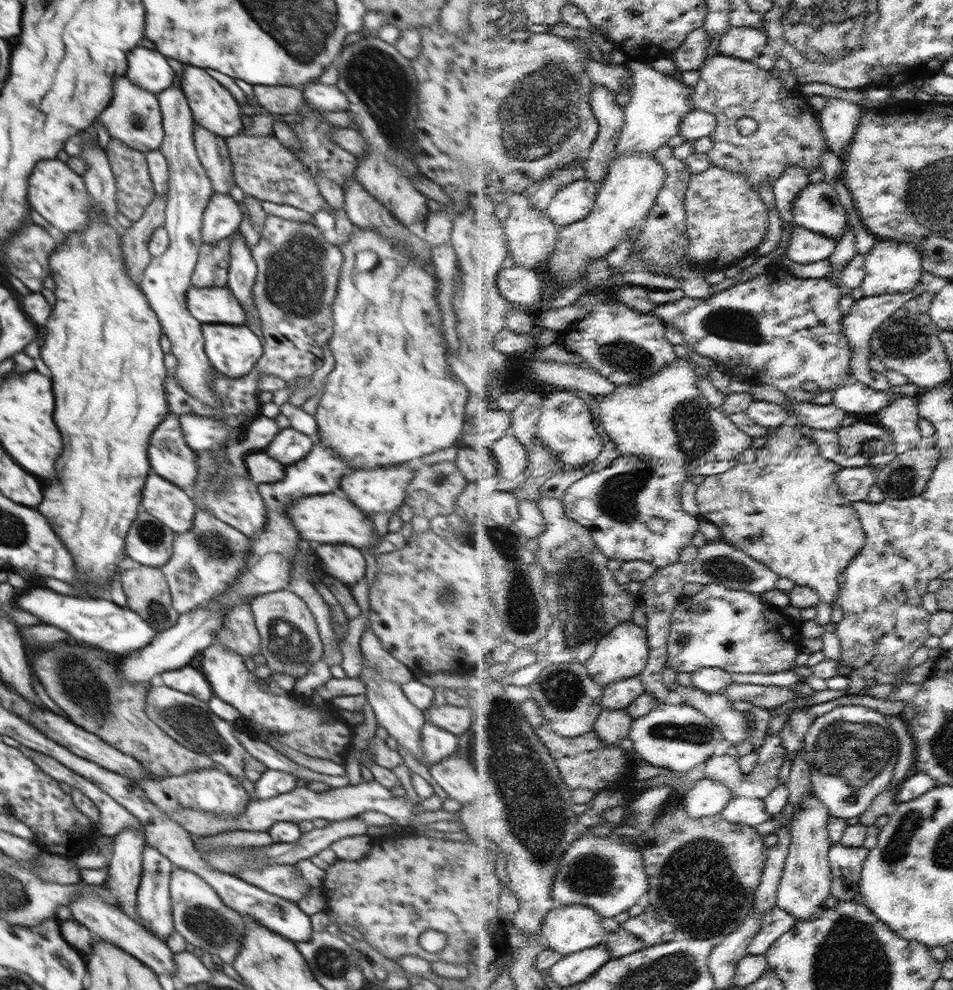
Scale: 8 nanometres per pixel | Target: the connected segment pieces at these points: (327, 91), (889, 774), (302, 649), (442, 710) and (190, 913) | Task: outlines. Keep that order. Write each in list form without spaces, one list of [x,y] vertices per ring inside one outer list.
[[[316,81],[306,84],[302,95],[305,102],[318,110],[336,112],[348,109],[348,98],[336,85],[328,86]]]
[[[843,705],[819,717],[807,738],[808,761],[813,766],[813,781],[816,795],[824,799],[833,815],[850,820],[862,816],[874,800],[884,792],[897,774],[901,757],[901,740],[886,714],[876,708],[860,705]]]
[[[286,588],[253,598],[251,608],[261,638],[261,654],[266,658],[266,671],[290,674],[296,679],[306,675],[312,663],[324,654],[317,623],[306,602]]]
[[[447,703],[426,708],[423,714],[430,723],[458,735],[464,740],[467,738],[469,727],[472,724],[472,711],[469,706],[459,707]]]
[[[176,867],[172,869],[169,893],[172,902],[174,928],[183,938],[201,948],[212,962],[231,964],[242,947],[244,918],[222,902],[218,893],[195,872]]]

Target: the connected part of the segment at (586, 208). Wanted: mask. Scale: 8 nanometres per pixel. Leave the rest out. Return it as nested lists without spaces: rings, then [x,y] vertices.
[[[589,178],[564,187],[550,205],[550,217],[561,227],[586,220],[596,208],[601,187],[601,184]]]

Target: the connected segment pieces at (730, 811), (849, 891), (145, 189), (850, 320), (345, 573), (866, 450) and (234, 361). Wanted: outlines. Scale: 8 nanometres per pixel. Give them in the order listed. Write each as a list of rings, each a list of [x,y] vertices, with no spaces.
[[[735,797],[724,810],[724,817],[732,822],[760,826],[770,822],[774,816],[768,811],[767,802],[760,798]]]
[[[844,843],[833,845],[831,852],[832,868],[835,872],[833,892],[838,900],[851,901],[861,893],[863,868],[871,850],[862,847],[846,846]]]
[[[111,138],[104,150],[116,180],[117,210],[136,222],[156,197],[146,156]]]
[[[925,288],[912,290],[911,292],[904,292],[900,294],[886,294],[878,296],[867,296],[862,300],[856,301],[856,303],[850,308],[848,314],[843,316],[842,329],[846,331],[850,343],[852,343],[852,349],[854,349],[854,358],[852,360],[851,370],[854,371],[854,375],[858,377],[858,382],[866,383],[868,386],[872,386],[880,391],[886,391],[892,393],[892,382],[888,380],[886,373],[874,370],[872,368],[872,362],[870,362],[870,355],[872,355],[873,340],[876,331],[888,321],[891,316],[894,316],[900,308],[906,307],[914,298],[918,298],[924,292]]]
[[[319,544],[314,554],[325,574],[346,584],[356,584],[365,576],[367,563],[360,549],[344,544]]]
[[[857,421],[840,428],[840,439],[846,454],[867,457],[884,456],[897,448],[894,435],[882,424]]]
[[[202,323],[204,352],[212,367],[230,378],[252,371],[263,353],[263,342],[244,325]]]

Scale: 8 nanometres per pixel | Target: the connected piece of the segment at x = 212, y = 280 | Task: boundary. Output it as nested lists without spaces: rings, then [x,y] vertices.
[[[236,232],[218,243],[202,243],[197,265],[192,273],[192,285],[196,288],[226,287],[230,262],[230,242]]]

